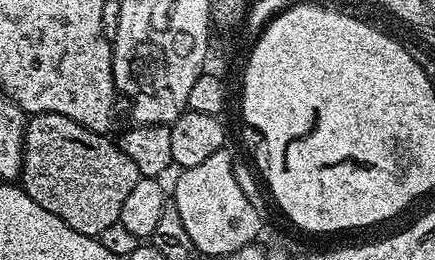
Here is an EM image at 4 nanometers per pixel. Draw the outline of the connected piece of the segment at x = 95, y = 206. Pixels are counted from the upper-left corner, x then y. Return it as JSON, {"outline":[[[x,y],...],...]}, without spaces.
{"outline":[[[33,114],[24,127],[24,163],[20,169],[19,185],[34,200],[42,204],[46,212],[54,212],[58,220],[65,222],[74,232],[98,236],[120,220],[122,204],[141,178],[134,160],[121,152],[115,141],[103,134],[95,134],[82,124],[57,114]]]}

